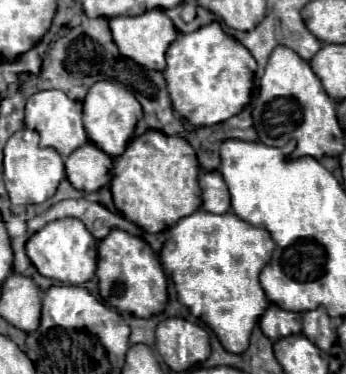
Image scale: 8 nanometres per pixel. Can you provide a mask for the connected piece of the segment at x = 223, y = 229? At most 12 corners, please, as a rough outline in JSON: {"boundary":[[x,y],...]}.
{"boundary":[[233,212],[167,230],[179,300],[233,354],[269,308],[275,242]]}

